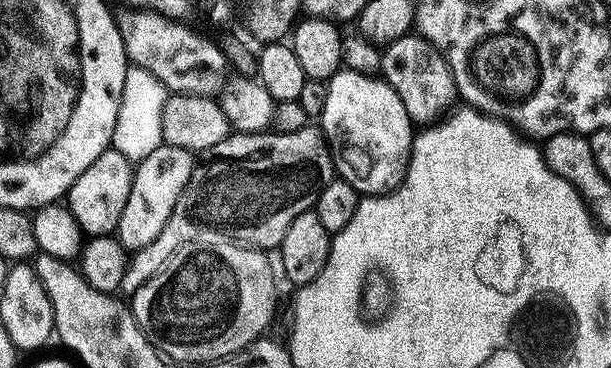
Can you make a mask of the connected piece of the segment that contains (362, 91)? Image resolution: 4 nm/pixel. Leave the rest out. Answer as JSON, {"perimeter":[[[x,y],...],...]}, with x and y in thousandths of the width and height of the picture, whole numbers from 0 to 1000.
{"perimeter":[[[555,188],[537,223],[537,280],[530,285],[524,351],[538,386],[543,443],[547,432],[547,459],[553,467],[548,473],[568,492],[586,527],[624,530],[658,500],[671,451],[671,408],[678,402],[681,351],[653,258],[632,217],[602,198],[584,198],[581,188]]]}

